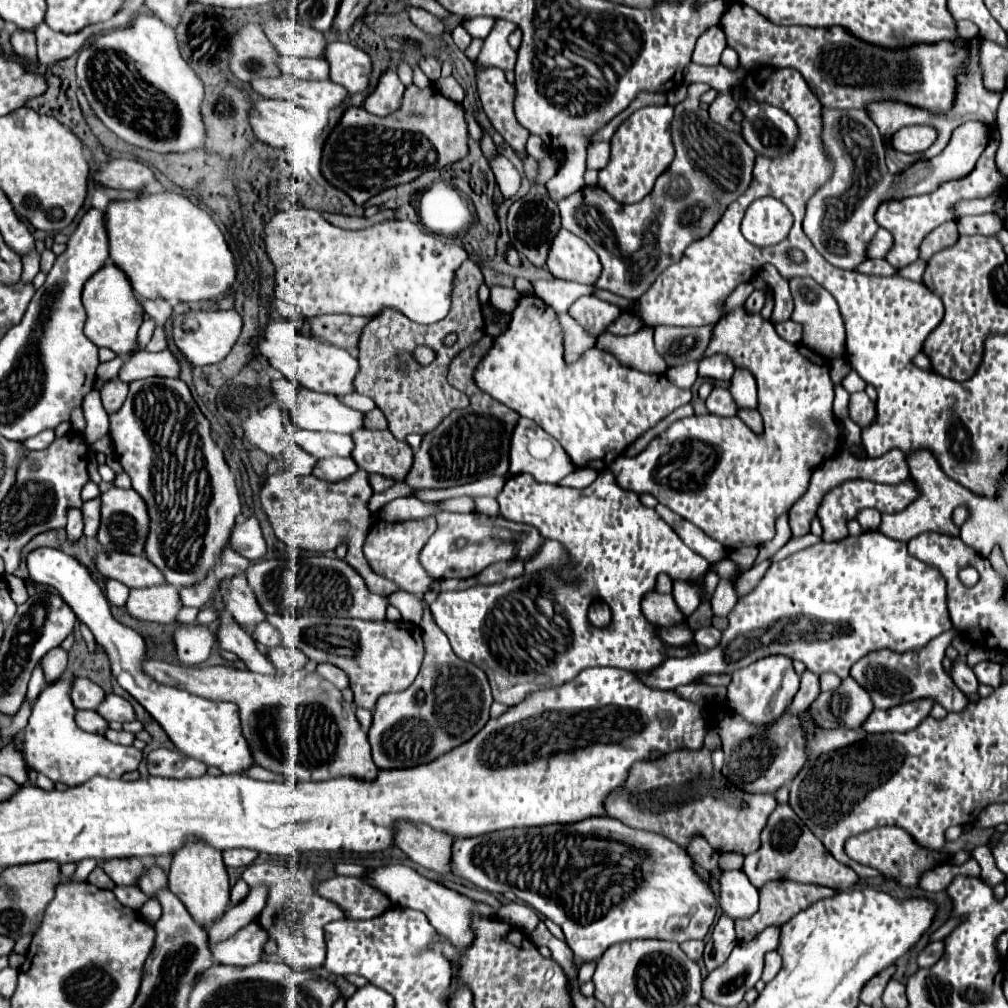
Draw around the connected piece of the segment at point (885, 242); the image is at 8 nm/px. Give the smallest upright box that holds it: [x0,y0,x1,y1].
[866,229,892,259]

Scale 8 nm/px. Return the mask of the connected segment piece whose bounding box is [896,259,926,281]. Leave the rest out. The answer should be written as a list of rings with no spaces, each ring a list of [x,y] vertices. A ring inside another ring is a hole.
[[[918,259],[918,261],[914,261],[912,265],[900,269],[896,275],[906,277],[906,279],[914,279],[914,281],[920,281],[920,279],[922,279],[922,273],[924,273],[924,267],[926,267],[926,263],[924,263],[922,259]]]

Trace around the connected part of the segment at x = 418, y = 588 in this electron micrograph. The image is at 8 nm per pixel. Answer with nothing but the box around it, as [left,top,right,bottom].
[364,517,436,595]

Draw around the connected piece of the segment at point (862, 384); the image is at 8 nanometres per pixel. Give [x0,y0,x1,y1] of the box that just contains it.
[842,369,866,393]

